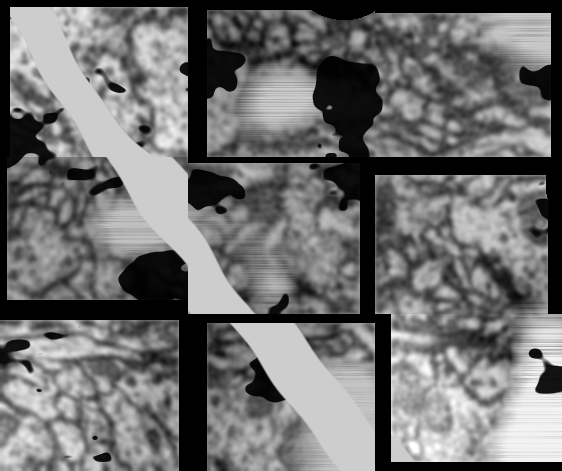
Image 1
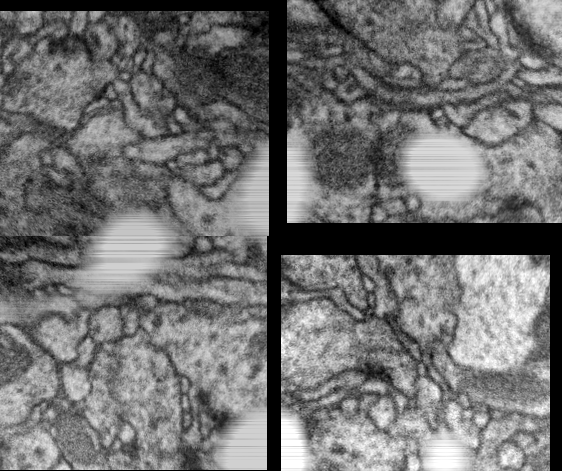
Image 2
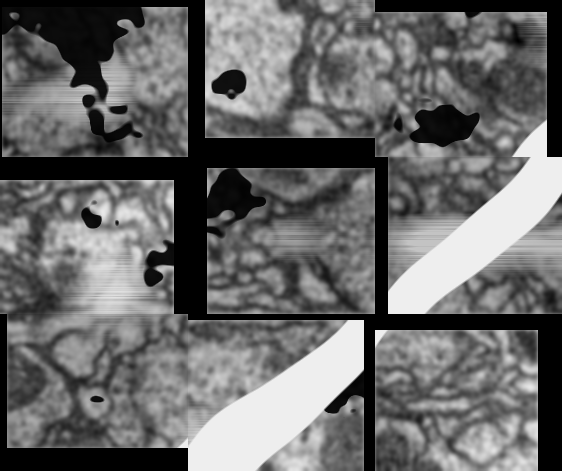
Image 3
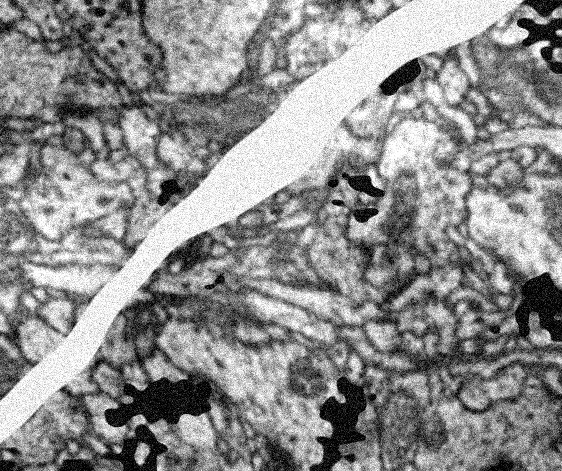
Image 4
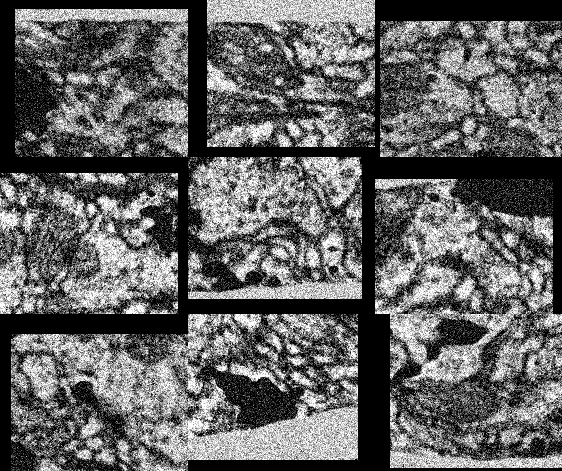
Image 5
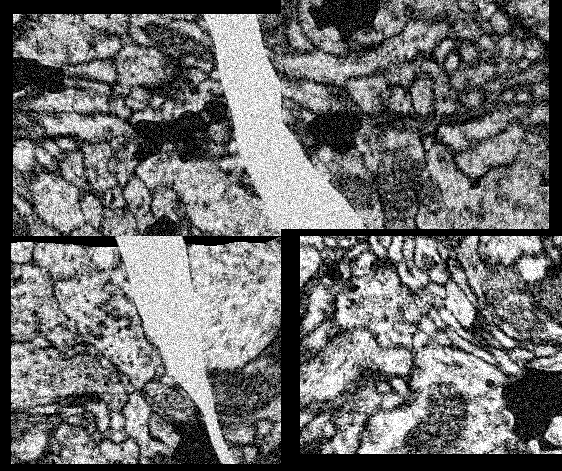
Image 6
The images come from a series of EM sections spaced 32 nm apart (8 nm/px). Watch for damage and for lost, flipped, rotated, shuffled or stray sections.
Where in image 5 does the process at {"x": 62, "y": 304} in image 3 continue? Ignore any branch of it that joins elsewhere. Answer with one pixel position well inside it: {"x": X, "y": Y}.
{"x": 329, "y": 40}

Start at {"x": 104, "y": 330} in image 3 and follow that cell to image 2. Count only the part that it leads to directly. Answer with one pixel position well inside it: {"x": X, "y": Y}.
{"x": 61, "y": 336}

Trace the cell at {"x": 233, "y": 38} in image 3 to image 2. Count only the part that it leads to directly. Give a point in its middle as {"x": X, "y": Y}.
{"x": 500, "y": 299}

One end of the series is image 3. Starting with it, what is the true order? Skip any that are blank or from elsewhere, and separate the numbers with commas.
3, 2, 1, 4, 6, 5

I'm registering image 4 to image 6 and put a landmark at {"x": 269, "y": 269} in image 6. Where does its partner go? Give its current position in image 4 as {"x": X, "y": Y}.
{"x": 223, "y": 5}

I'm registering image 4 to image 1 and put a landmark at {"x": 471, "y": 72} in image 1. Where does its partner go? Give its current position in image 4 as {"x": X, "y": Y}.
{"x": 514, "y": 74}

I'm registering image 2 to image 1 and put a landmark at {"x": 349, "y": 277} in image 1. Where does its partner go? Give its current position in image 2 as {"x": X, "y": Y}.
{"x": 378, "y": 13}

